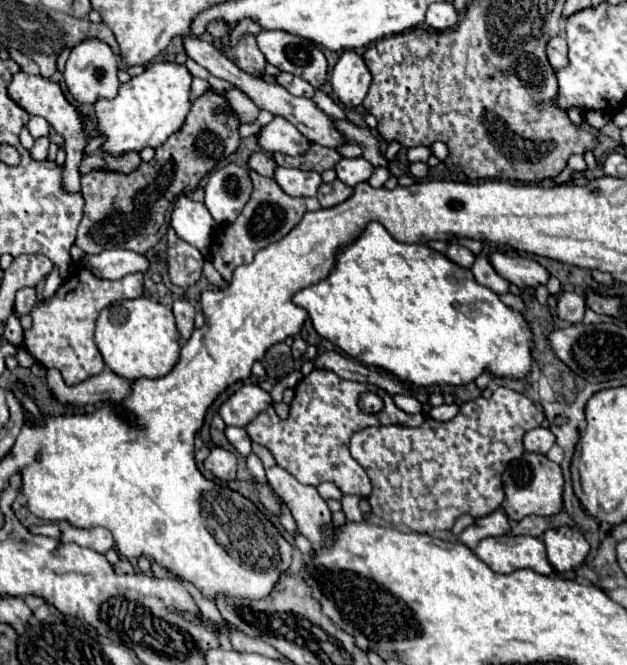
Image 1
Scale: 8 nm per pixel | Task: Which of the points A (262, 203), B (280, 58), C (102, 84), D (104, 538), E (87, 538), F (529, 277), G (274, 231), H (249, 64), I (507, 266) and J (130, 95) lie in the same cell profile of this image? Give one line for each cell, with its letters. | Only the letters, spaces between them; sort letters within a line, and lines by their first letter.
A G
B
C
D E
F I
H
J

